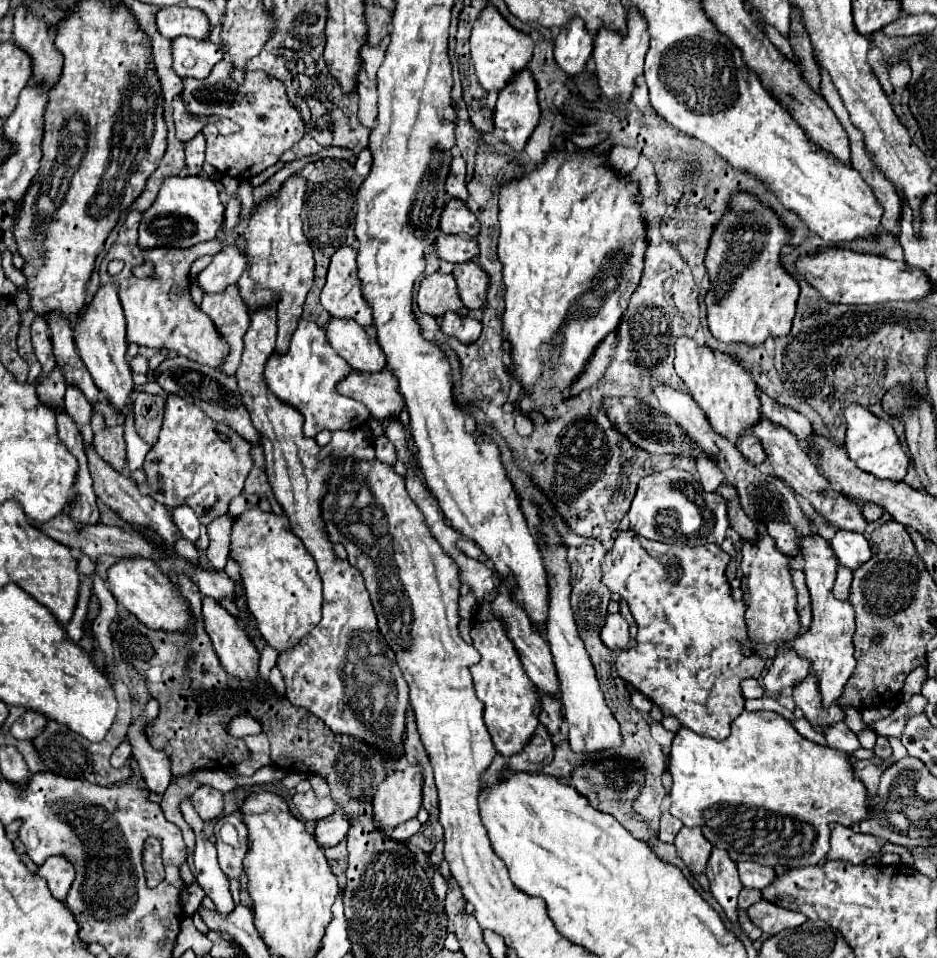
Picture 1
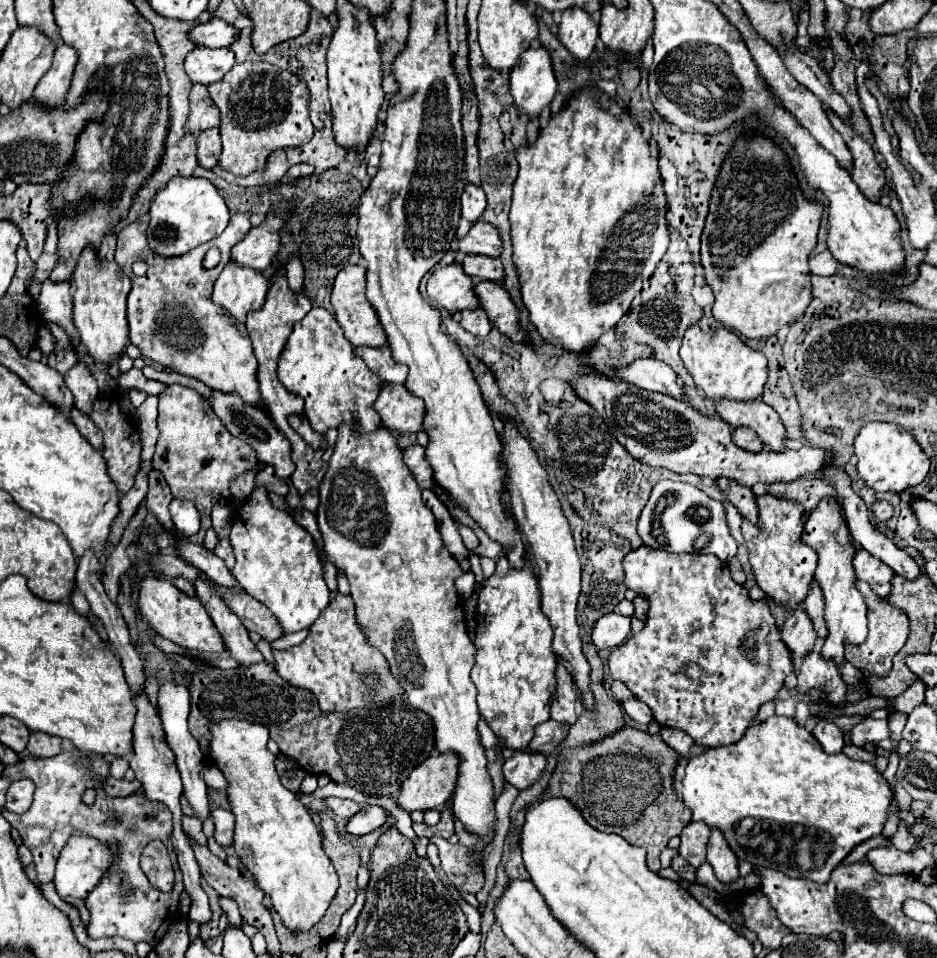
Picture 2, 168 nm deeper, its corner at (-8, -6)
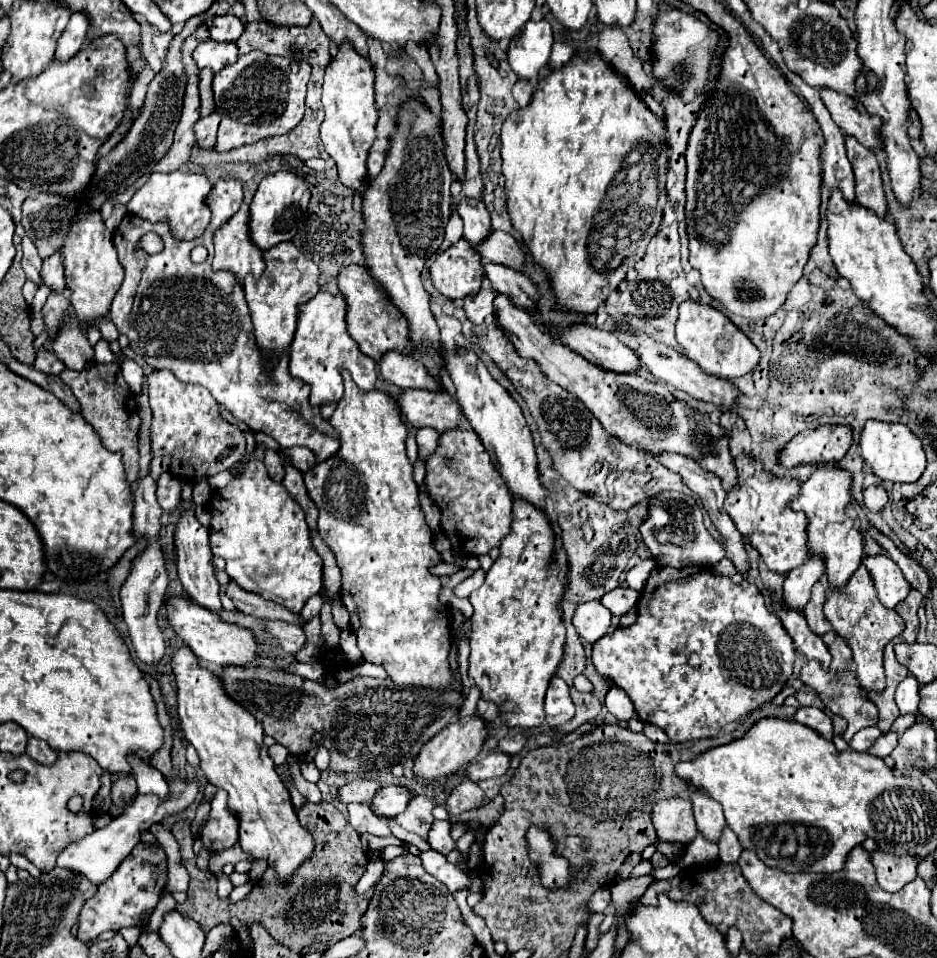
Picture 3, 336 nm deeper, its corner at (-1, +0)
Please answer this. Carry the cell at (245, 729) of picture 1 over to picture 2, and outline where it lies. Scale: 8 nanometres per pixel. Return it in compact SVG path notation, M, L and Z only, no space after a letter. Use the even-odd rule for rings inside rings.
M228 719L228 721L218 721L218 723L210 721L208 757L224 773L226 783L228 783L226 795L228 795L232 813L236 815L234 849L240 861L246 865L246 869L254 873L258 887L272 899L272 905L282 917L282 923L290 927L294 933L298 933L298 931L308 931L314 923L322 919L330 901L336 895L338 875L328 855L322 849L320 835L310 817L310 811L302 805L298 795L294 795L280 783L280 777L274 767L276 755L268 751L266 743L268 743L268 729L260 723L238 721L238 719Z

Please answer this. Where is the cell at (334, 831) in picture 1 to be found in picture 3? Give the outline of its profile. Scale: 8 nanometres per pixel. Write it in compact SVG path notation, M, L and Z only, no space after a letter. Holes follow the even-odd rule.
M399 785L381 787L371 801L371 811L377 817L395 817L405 809L409 799L411 795L405 787L399 787Z

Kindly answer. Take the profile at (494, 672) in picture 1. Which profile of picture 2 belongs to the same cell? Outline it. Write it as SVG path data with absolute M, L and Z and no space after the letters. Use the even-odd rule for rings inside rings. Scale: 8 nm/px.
M506 555L498 559L494 575L486 581L486 587L478 597L478 629L476 629L476 663L472 667L472 681L476 685L476 701L480 713L486 717L490 729L500 735L506 747L516 751L524 749L534 735L534 727L550 719L550 705L556 689L556 653L552 651L552 627L540 609L540 591L532 561L526 561L522 569L512 569Z

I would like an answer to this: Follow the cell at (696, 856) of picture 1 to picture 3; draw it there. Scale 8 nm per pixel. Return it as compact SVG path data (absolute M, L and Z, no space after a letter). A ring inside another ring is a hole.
M667 799L665 803L657 803L653 807L653 827L659 841L689 845L697 835L691 801Z

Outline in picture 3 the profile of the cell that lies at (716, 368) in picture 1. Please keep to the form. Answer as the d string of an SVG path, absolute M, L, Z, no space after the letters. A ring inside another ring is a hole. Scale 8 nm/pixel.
M685 301L679 307L677 343L683 347L683 355L697 363L701 371L721 379L743 377L759 365L759 349L731 323L731 319L711 305L697 301Z

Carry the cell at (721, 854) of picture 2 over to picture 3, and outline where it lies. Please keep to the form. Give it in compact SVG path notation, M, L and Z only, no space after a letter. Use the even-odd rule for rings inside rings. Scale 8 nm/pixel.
M693 789L691 795L693 801L693 813L695 813L695 821L697 821L697 831L711 843L717 843L723 829L725 829L725 815L723 809L717 801L709 799L703 791Z

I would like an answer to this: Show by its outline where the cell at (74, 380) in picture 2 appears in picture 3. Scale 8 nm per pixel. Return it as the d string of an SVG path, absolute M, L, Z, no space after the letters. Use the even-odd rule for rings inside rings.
M71 313L71 321L65 323L51 345L53 353L59 361L65 363L71 371L83 371L93 363L93 347L87 341L87 335L81 331L75 315Z

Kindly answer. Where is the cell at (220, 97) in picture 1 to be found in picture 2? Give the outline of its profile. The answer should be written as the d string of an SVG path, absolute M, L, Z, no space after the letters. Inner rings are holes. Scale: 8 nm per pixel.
M266 61L236 63L224 79L208 85L208 91L222 113L222 155L218 163L240 177L262 169L268 155L276 149L304 145L312 139L308 85L286 69L276 69Z

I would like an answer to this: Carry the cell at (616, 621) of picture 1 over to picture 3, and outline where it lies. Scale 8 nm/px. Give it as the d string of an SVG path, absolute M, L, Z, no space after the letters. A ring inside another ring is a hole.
M589 601L577 607L573 615L573 625L587 643L595 643L603 635L607 635L611 627L611 611L599 601Z

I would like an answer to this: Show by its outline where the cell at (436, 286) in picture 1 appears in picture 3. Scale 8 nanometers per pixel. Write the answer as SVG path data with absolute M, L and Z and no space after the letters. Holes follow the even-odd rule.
M463 239L437 255L429 267L431 281L449 299L463 299L475 295L481 289L483 265L475 247Z

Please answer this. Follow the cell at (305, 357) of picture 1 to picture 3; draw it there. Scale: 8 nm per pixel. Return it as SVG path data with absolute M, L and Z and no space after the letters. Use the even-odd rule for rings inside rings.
M317 293L309 303L299 307L297 331L289 347L289 373L311 387L311 407L323 407L339 403L343 395L343 369L351 373L361 391L369 393L375 389L377 363L363 355L357 343L349 339L349 333L345 331L345 301L341 295Z

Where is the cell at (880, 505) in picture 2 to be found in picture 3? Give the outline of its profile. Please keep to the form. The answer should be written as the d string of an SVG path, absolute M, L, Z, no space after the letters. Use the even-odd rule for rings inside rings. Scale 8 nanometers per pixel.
M871 485L871 487L867 487L865 491L863 491L863 497L865 497L865 507L869 509L869 511L875 511L875 513L879 513L883 507L885 507L885 503L887 503L887 491L881 487L881 485Z

